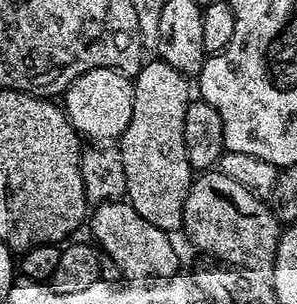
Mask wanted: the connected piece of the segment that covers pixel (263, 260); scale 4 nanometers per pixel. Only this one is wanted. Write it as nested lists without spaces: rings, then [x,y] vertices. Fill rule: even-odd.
[[[220,169],[199,174],[191,183],[184,203],[182,225],[184,235],[219,264],[247,267],[263,273],[273,268],[280,238],[278,216],[259,196]]]

